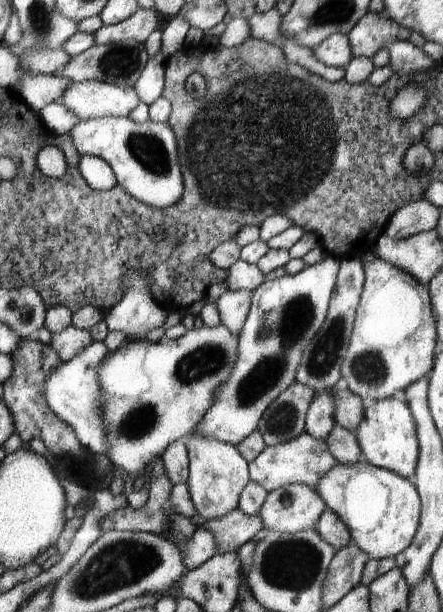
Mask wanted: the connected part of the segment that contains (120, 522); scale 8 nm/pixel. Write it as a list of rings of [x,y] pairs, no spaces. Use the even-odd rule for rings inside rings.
[[[159,459],[151,470],[149,498],[140,510],[121,507],[110,512],[101,521],[101,532],[125,529],[153,533],[171,540],[165,532],[165,525],[176,514],[169,504],[169,493],[173,485],[167,480]]]

